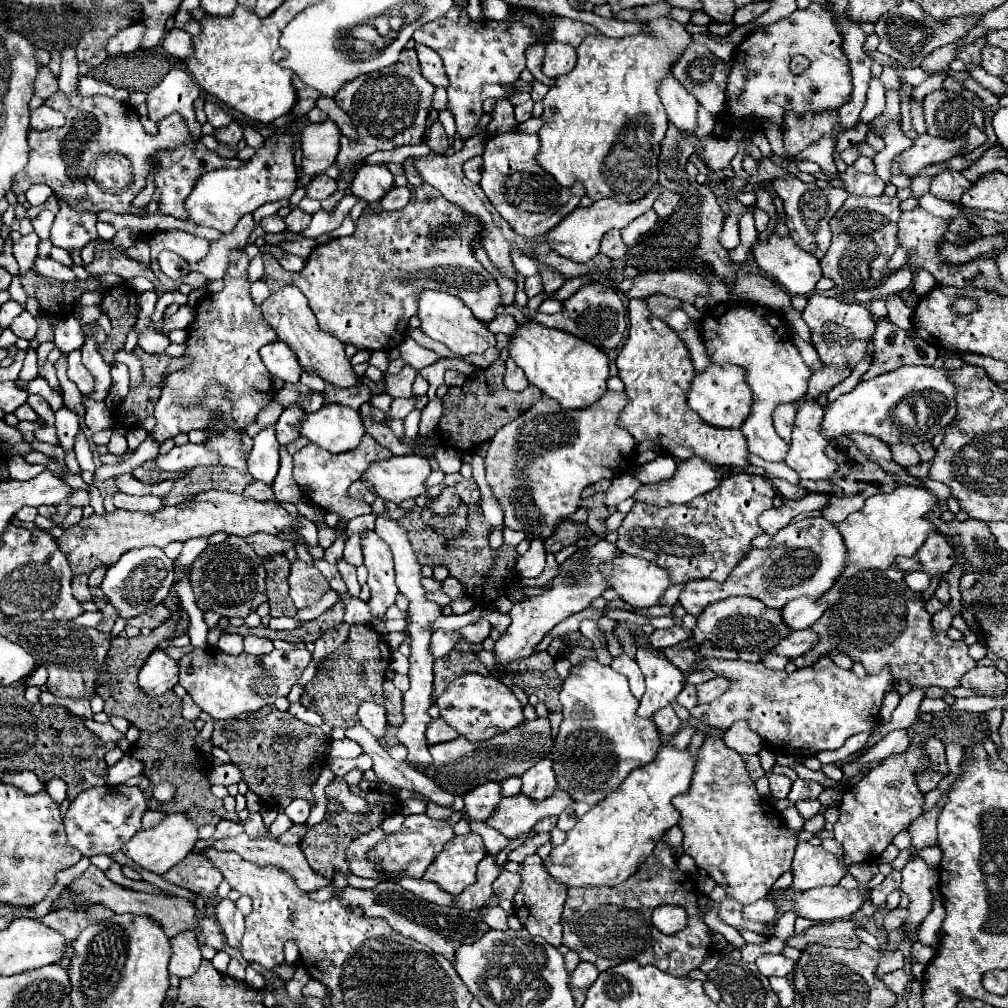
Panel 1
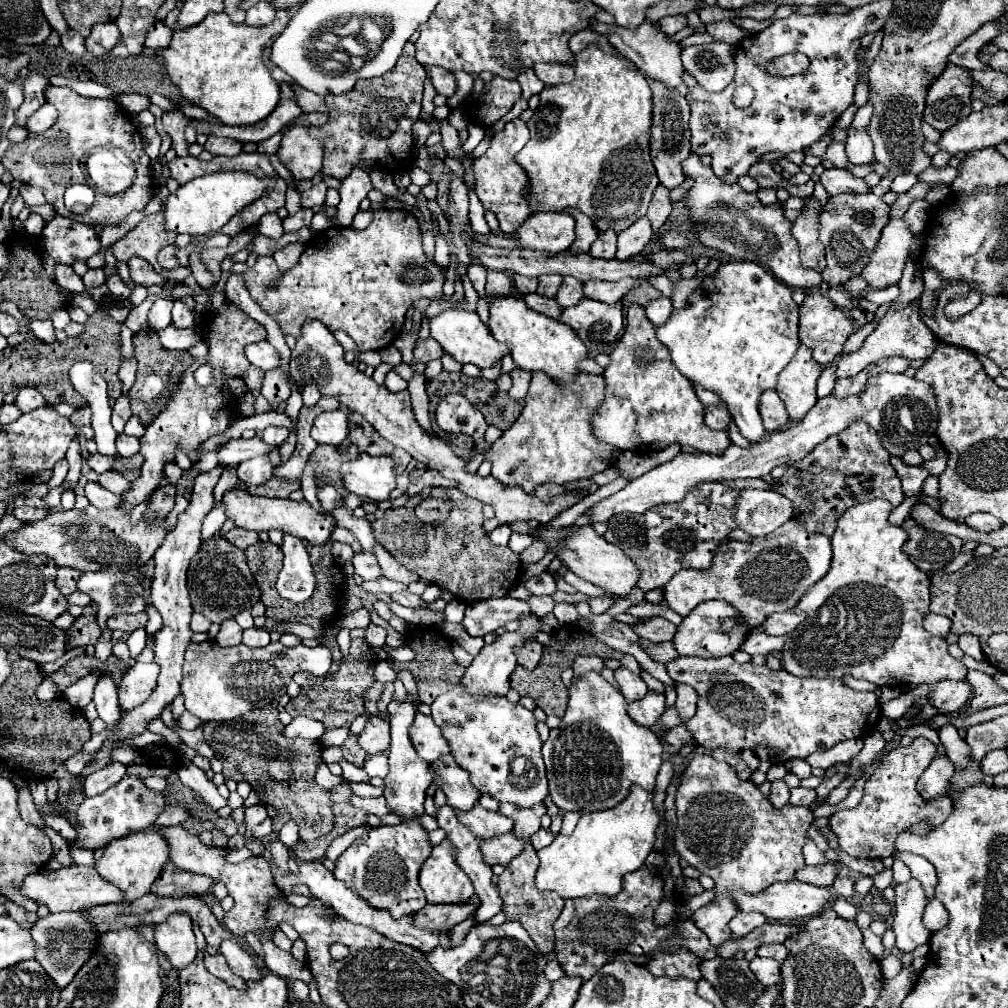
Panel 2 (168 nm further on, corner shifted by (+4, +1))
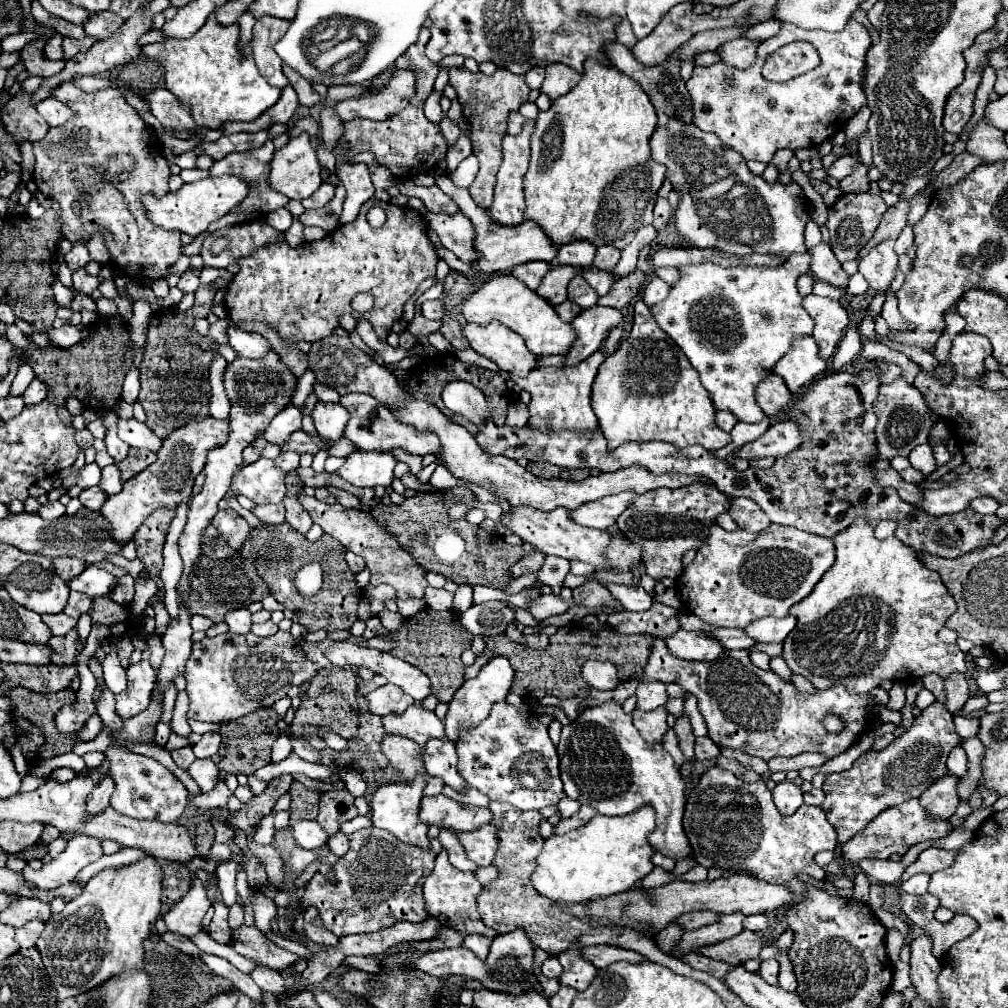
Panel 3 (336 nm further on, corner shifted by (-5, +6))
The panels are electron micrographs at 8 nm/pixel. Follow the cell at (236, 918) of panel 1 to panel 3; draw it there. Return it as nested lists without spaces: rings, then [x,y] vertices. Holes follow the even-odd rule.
[[[255,968],[251,972],[251,978],[255,980],[255,984],[263,990],[263,992],[269,992],[269,994],[283,994],[287,990],[287,984],[285,984],[285,978],[277,972],[277,970],[271,970],[271,968]]]

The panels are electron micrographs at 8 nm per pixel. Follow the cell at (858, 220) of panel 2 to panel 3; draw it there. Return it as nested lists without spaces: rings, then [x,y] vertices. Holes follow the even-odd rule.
[[[867,192],[863,194],[843,194],[831,208],[829,208],[829,220],[827,228],[831,234],[831,248],[839,262],[855,260],[861,252],[861,248],[871,240],[873,232],[877,230],[883,212],[887,210],[881,196],[871,196]]]

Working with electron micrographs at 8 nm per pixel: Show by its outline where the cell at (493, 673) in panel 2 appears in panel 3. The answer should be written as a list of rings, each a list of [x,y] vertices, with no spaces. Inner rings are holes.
[[[497,656],[489,664],[485,664],[481,668],[479,676],[475,676],[471,680],[465,680],[465,684],[455,692],[453,700],[449,702],[449,710],[447,710],[447,716],[443,720],[443,724],[445,724],[445,738],[457,742],[461,726],[479,726],[489,716],[493,704],[505,700],[505,696],[509,694],[511,682],[513,682],[513,668],[511,668],[509,660],[501,658],[501,656]]]

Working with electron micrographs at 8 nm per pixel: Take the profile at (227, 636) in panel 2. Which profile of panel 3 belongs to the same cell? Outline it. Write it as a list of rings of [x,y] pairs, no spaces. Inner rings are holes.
[[[247,608],[231,610],[225,616],[225,622],[229,624],[229,632],[233,632],[233,634],[249,634],[249,630],[251,630],[251,612]]]

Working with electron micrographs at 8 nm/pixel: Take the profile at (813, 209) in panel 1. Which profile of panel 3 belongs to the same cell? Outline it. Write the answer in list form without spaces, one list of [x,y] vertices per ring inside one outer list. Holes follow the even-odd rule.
[[[819,244],[817,248],[813,248],[809,252],[813,256],[811,272],[817,280],[823,280],[823,282],[827,282],[831,286],[837,286],[837,288],[847,288],[849,276],[841,268],[841,262],[837,262],[829,244]]]

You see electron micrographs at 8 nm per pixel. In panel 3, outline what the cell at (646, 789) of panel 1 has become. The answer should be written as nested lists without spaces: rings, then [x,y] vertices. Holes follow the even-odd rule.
[[[643,806],[625,818],[597,814],[581,830],[549,836],[545,840],[545,846],[537,856],[537,868],[531,874],[531,884],[541,896],[565,904],[627,892],[653,870],[653,848],[647,842],[647,836],[653,830],[655,814],[651,806]]]

